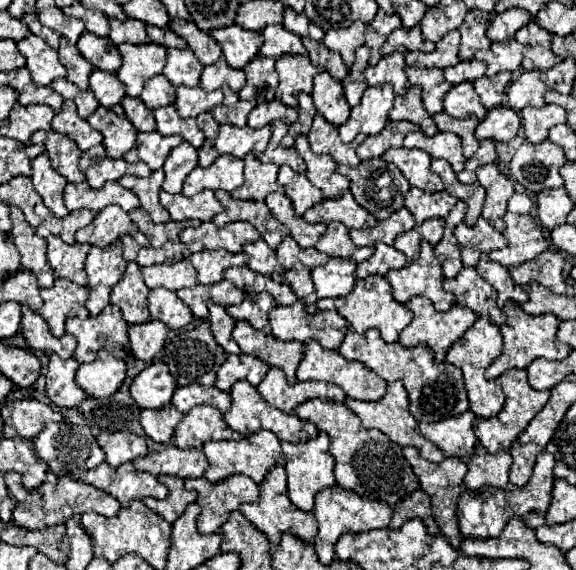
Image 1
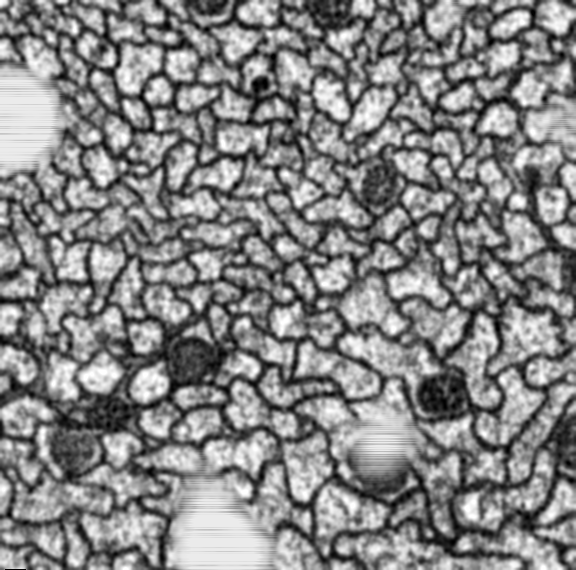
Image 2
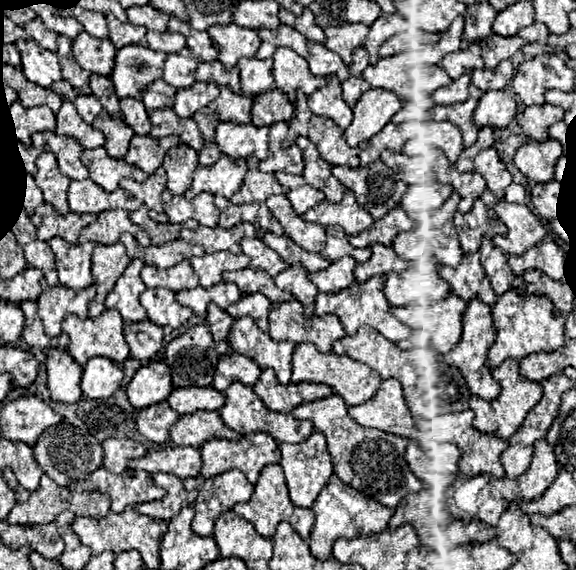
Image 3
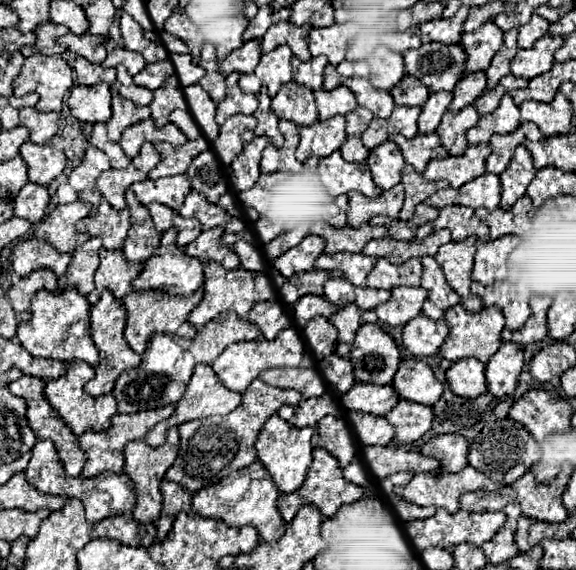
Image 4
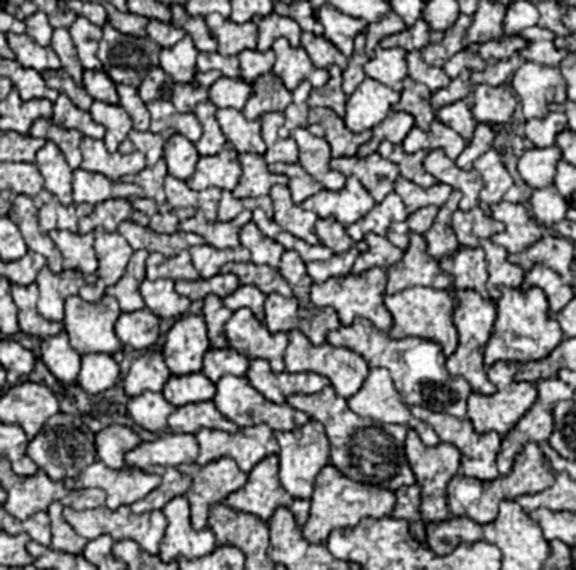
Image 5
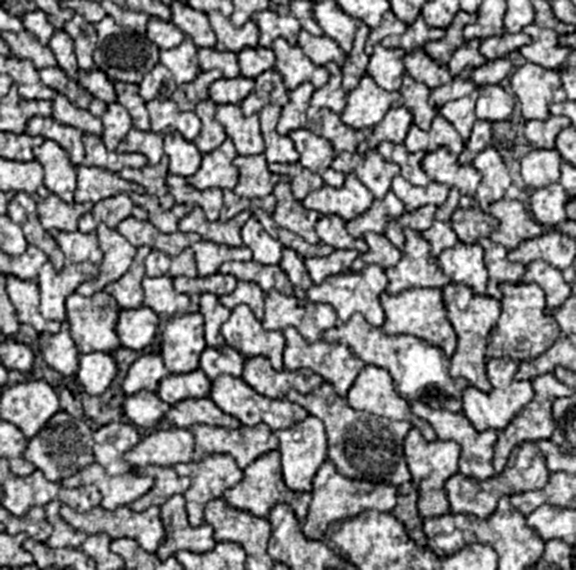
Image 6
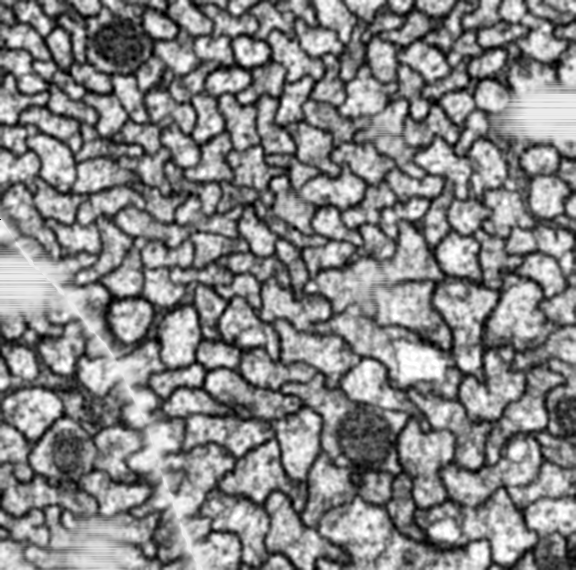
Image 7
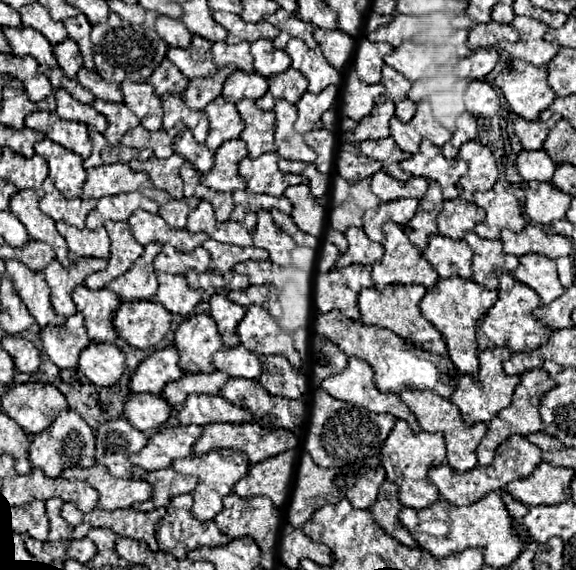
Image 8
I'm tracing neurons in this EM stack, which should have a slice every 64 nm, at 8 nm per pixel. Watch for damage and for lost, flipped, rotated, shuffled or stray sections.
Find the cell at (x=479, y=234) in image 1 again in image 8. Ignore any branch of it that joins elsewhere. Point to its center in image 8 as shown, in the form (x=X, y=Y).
(x=457, y=218)

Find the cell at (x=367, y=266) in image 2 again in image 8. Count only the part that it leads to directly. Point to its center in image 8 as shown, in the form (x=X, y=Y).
(x=362, y=251)

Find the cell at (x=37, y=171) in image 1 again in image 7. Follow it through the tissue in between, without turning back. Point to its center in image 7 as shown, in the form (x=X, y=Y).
(x=59, y=168)

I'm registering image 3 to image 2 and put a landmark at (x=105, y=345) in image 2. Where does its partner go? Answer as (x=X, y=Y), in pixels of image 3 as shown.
(x=106, y=350)

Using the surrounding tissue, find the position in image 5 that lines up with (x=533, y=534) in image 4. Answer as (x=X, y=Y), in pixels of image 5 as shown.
(x=38, y=532)

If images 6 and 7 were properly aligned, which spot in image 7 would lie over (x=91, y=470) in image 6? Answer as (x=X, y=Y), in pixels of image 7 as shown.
(x=94, y=476)

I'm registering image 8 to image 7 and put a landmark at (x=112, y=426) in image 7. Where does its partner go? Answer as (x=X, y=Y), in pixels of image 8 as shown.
(x=119, y=422)

